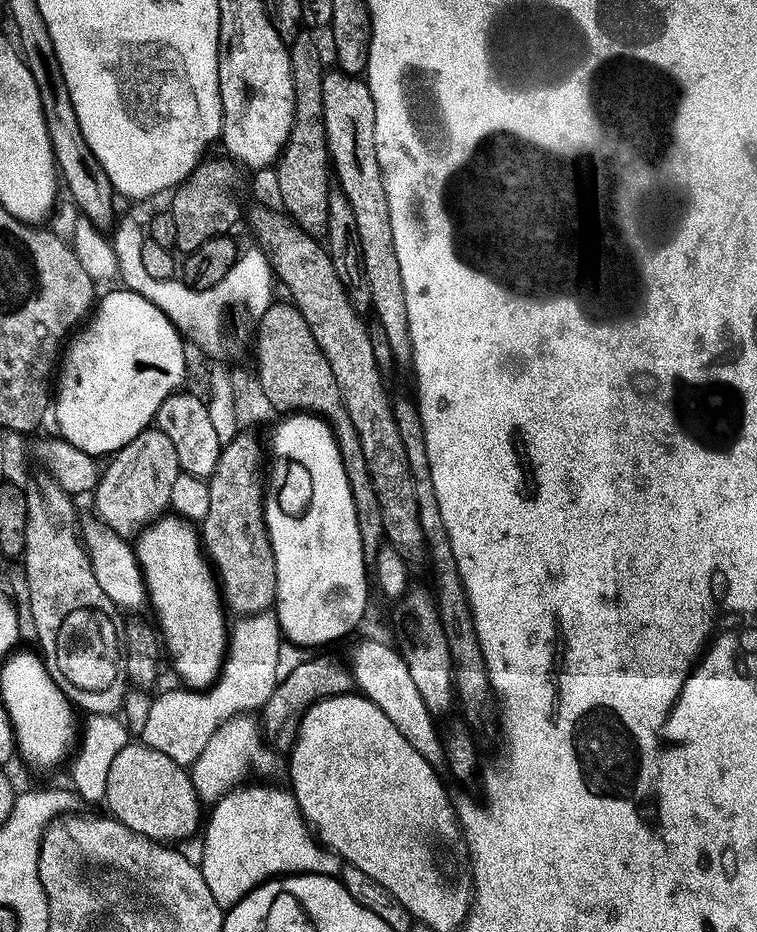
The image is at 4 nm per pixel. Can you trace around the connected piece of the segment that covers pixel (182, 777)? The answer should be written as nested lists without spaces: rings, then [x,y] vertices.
[[[130,742],[118,750],[110,765],[103,803],[108,804],[112,819],[122,822],[131,832],[151,840],[176,842],[172,840],[184,840],[195,834],[196,827],[197,832],[201,827],[200,796],[196,788],[197,781],[192,779],[187,767],[144,743]]]

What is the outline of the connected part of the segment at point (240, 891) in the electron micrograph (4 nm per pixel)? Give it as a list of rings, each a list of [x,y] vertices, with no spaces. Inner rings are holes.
[[[252,784],[249,788],[236,788],[233,792],[226,793],[217,802],[212,817],[209,820],[207,817],[203,832],[204,853],[198,856],[200,873],[202,878],[206,878],[206,886],[210,886],[210,894],[214,894],[214,902],[218,902],[218,906],[225,910],[234,907],[243,896],[250,894],[267,880],[293,874],[331,876],[334,872],[333,853],[323,847],[310,831],[308,821],[300,813],[298,802],[287,787],[267,788],[264,784]]]

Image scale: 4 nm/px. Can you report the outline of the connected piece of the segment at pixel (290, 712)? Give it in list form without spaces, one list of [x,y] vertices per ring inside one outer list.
[[[316,656],[313,660],[304,660],[288,677],[279,681],[269,701],[262,709],[262,735],[273,749],[291,749],[296,742],[302,718],[314,706],[316,701],[325,696],[346,696],[353,691],[354,681],[347,663],[339,664],[328,656]]]

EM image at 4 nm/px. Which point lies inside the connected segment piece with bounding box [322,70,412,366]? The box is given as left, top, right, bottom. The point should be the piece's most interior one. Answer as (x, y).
(349, 112)

